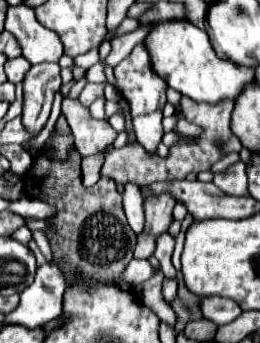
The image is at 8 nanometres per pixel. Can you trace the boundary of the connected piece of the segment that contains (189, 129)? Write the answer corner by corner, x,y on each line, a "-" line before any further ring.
175,113
174,116
177,119
177,125
175,127
175,132
184,135
184,136
198,136
202,132
202,129
197,125
188,122
184,118
178,117

